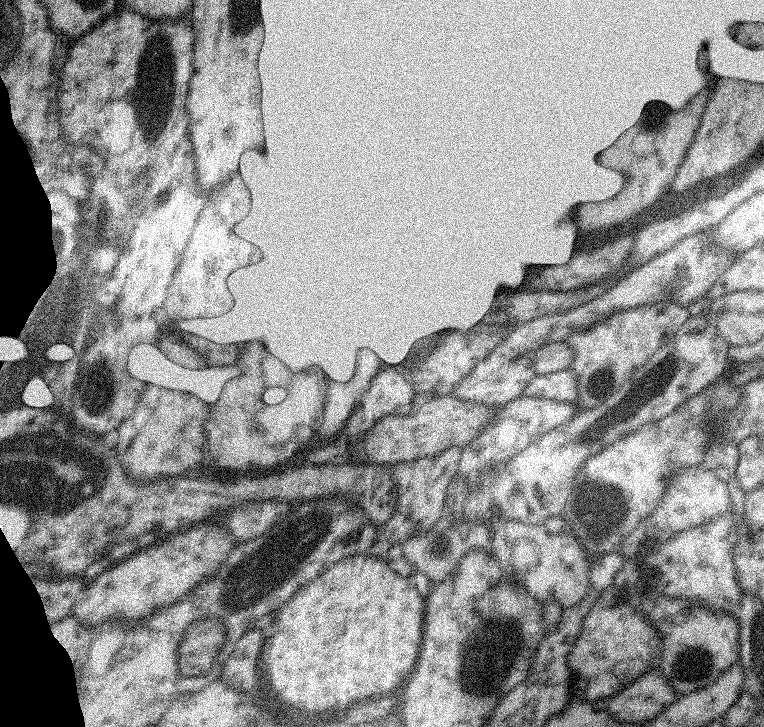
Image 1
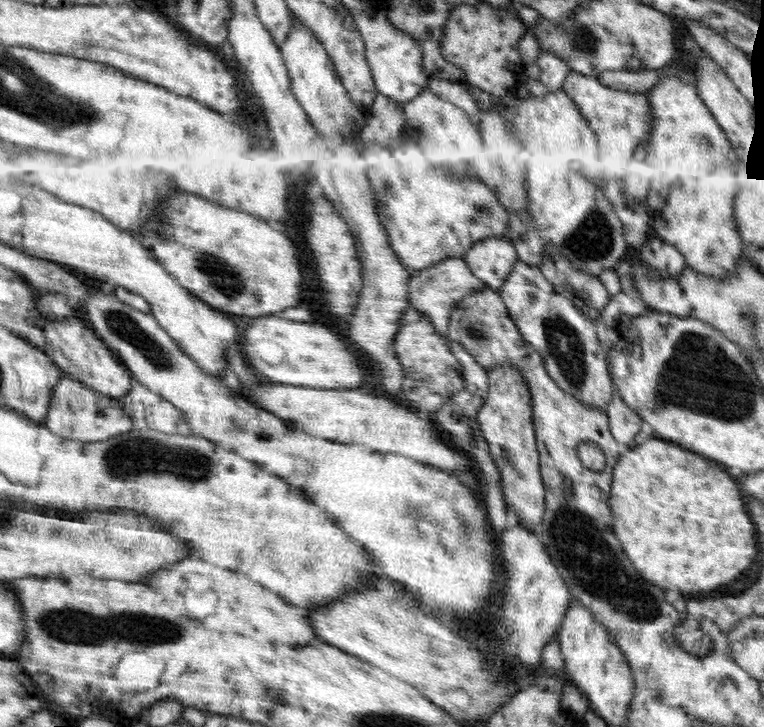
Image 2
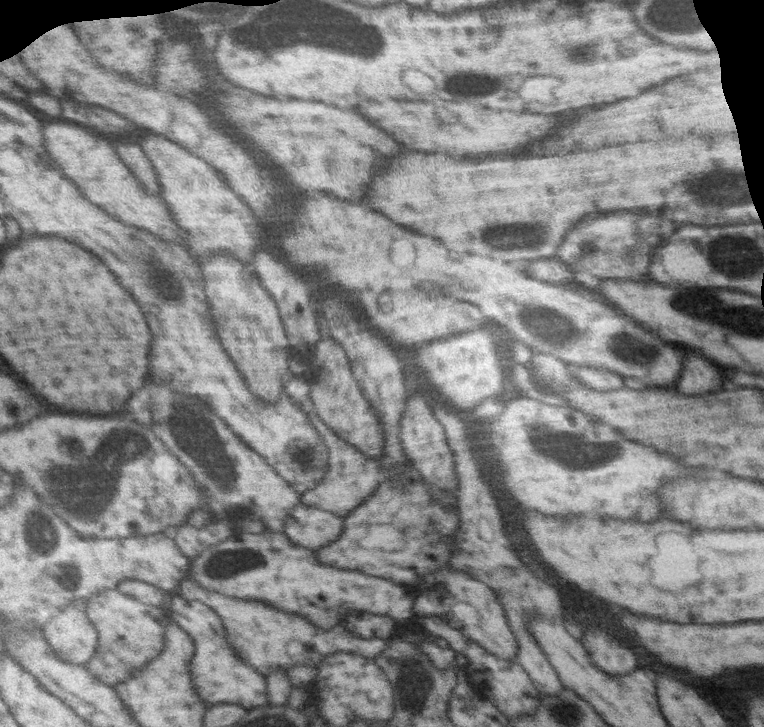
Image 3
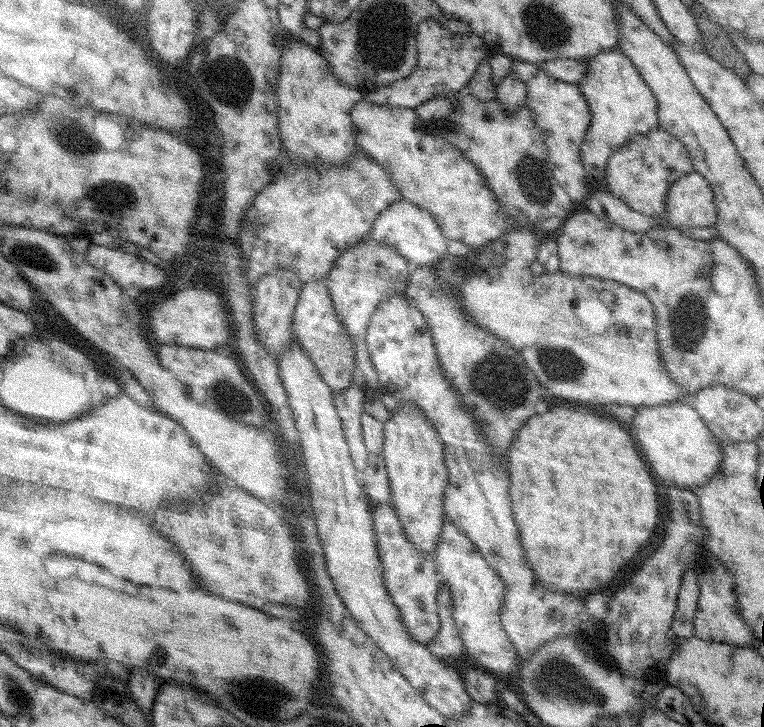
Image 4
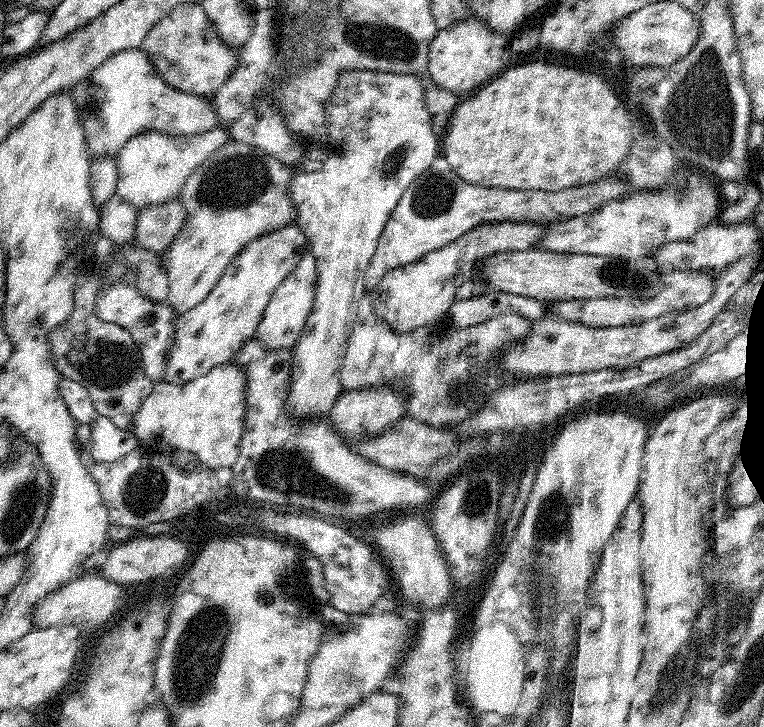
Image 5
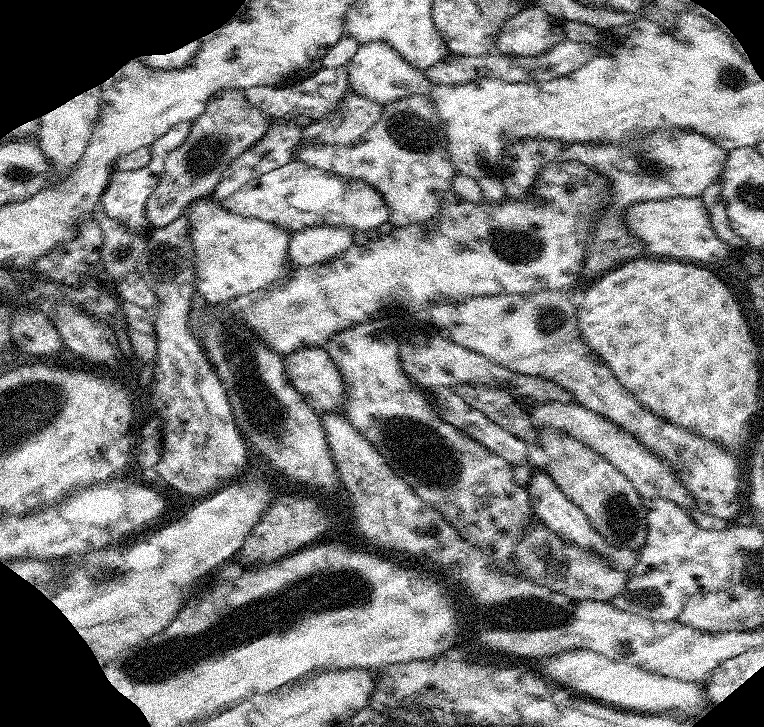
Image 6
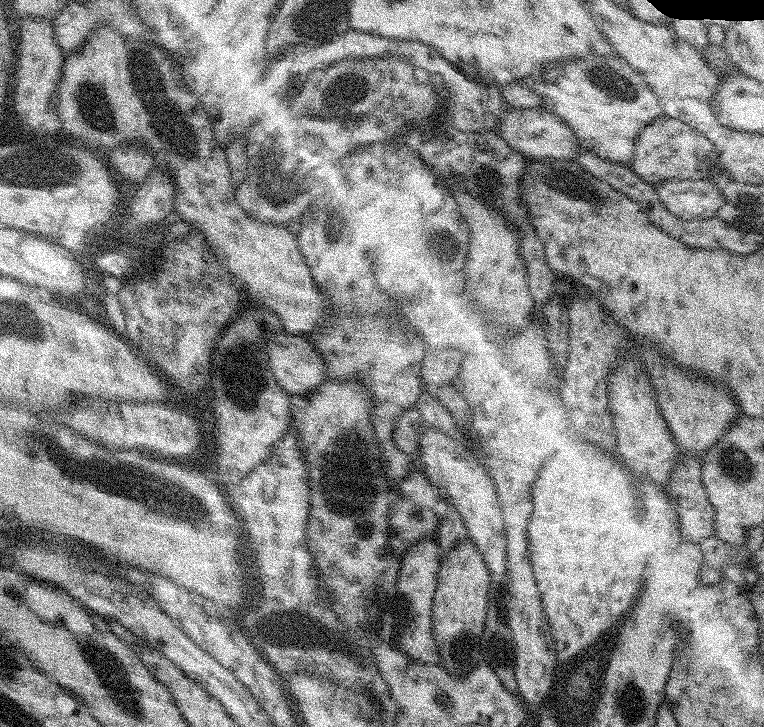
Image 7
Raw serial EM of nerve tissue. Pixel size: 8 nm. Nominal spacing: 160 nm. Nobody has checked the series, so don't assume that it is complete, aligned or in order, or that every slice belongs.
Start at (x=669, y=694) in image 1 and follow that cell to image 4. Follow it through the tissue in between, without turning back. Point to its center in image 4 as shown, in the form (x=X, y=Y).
(x=691, y=204)

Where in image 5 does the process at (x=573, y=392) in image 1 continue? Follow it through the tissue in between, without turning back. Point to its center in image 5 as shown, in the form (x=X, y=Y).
(x=288, y=310)

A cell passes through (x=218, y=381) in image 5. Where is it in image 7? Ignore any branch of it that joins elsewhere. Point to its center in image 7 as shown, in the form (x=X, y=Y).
(x=367, y=342)

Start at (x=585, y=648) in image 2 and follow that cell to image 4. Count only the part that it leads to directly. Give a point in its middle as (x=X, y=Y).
(x=478, y=592)

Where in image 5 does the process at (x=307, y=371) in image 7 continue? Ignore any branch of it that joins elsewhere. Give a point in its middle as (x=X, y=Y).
(x=357, y=413)

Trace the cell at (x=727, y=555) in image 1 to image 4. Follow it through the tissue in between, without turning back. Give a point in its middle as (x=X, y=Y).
(x=561, y=112)

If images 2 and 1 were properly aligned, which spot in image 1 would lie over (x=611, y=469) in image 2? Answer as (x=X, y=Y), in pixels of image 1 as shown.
(x=383, y=541)

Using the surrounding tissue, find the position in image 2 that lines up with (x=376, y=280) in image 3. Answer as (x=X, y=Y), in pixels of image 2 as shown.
(x=344, y=453)

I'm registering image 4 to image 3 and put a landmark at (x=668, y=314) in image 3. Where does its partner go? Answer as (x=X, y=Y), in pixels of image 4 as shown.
(x=16, y=290)

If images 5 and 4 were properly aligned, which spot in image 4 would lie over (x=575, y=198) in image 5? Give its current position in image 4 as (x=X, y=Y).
(x=486, y=535)

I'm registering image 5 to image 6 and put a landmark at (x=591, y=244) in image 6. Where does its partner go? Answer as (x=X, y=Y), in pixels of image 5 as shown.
(x=419, y=138)

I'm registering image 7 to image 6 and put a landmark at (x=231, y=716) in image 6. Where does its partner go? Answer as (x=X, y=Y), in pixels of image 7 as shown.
(x=45, y=532)

